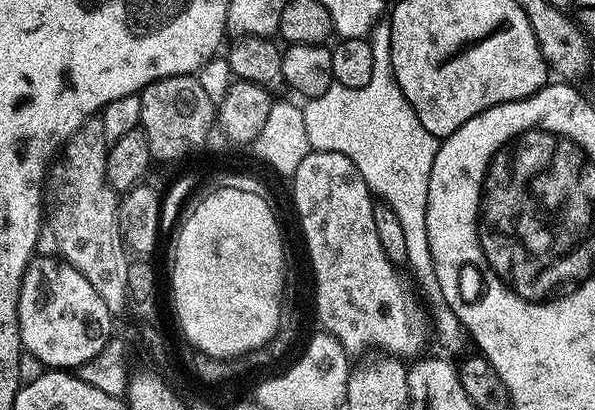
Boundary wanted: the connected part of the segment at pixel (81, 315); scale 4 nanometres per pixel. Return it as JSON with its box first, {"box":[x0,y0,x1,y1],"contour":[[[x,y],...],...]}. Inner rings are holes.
{"box":[18,256,114,368],"contour":[[[36,256],[28,263],[20,284],[18,300],[18,320],[20,321],[20,345],[33,358],[42,360],[48,368],[75,368],[86,364],[102,348],[106,348],[108,339],[113,337],[112,322],[114,315],[106,308],[102,296],[94,292],[90,280],[82,276],[68,262],[57,260],[52,256]]]}

